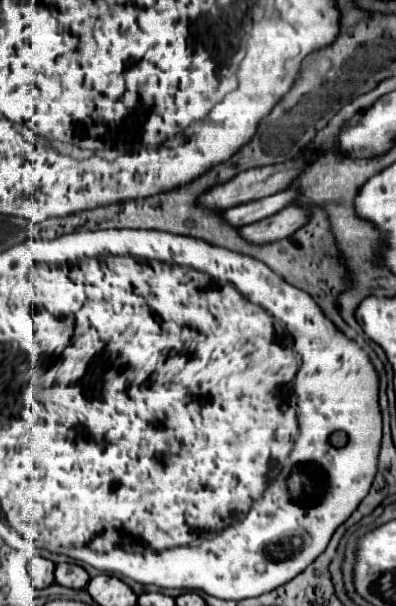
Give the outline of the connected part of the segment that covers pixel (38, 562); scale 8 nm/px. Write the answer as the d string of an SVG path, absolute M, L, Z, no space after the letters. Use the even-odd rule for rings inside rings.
M35 555L35 557L29 561L29 565L27 565L29 577L33 579L33 585L35 585L37 589L55 583L55 581L53 581L53 569L55 569L53 561L49 561L49 559L41 557L41 555Z

